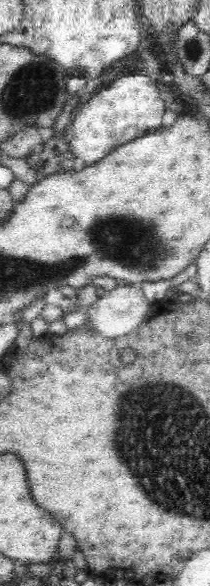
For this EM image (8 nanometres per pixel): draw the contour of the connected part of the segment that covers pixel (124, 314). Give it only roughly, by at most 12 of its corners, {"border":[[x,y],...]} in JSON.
{"border":[[140,285],[105,291],[85,315],[115,339],[145,321]]}

